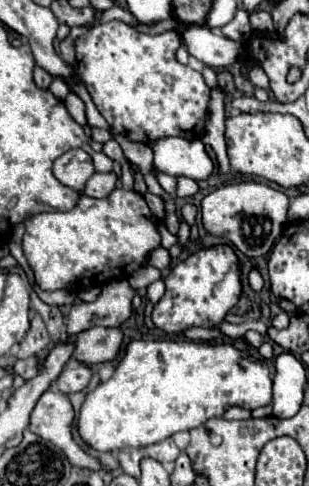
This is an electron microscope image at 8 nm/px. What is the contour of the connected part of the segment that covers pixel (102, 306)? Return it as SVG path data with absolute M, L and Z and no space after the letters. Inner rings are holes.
M109 280L93 302L79 302L67 316L67 332L75 336L91 326L117 328L131 316L131 298L135 290L127 280Z

